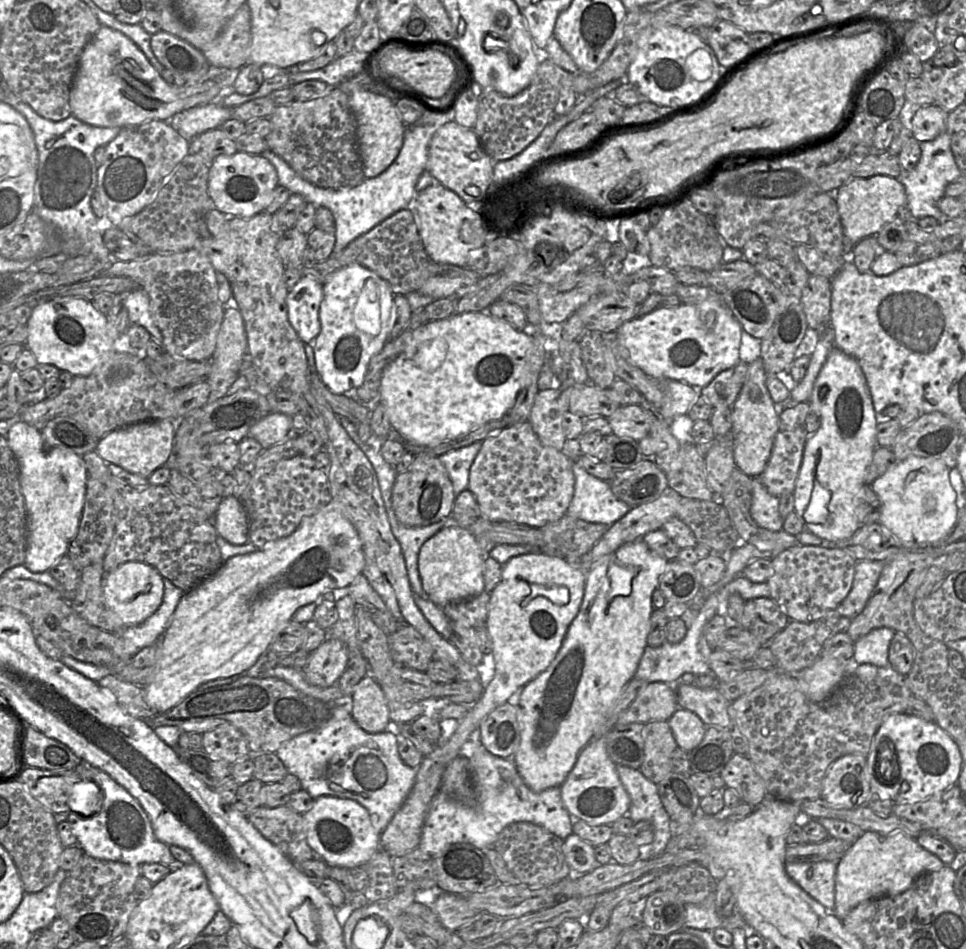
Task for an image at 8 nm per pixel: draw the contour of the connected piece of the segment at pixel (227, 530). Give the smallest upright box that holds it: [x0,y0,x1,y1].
[213,495,249,545]

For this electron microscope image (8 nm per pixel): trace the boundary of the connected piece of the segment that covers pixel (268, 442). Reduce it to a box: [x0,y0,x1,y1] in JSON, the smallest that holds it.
[247,413,294,449]

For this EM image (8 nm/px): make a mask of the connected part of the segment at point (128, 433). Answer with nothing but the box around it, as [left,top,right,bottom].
[96,417,183,478]

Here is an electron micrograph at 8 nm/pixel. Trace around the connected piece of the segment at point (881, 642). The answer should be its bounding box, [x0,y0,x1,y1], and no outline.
[852,627,895,667]

